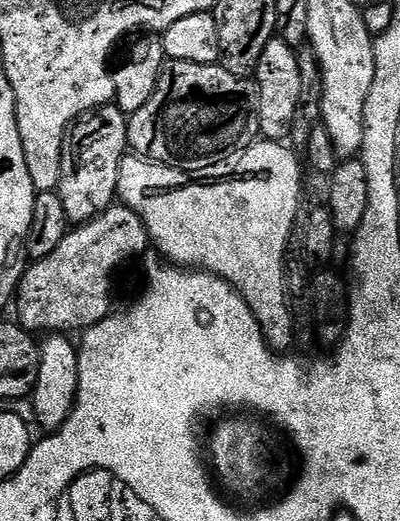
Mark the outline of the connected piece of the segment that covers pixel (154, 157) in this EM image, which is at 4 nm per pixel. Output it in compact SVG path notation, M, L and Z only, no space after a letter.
M167 60L152 99L140 111L129 114L128 145L137 156L155 165L167 165L187 173L216 167L216 163L240 155L259 140L259 127L258 90L253 80L232 75L220 63L205 65Z

